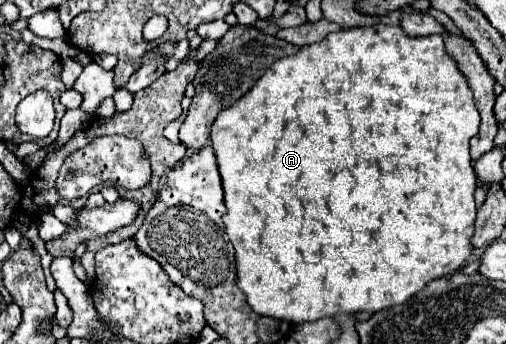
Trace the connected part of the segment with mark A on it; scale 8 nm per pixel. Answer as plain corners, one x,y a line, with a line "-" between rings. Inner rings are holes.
384,23
350,27
328,33
322,41
310,43
294,55
274,61
244,97
218,113
210,131
210,145
216,155
224,203
228,209
224,215
226,235
236,251
238,287
246,293
248,305
260,315
278,317
292,323
316,321
322,317
332,317
340,311
376,313
410,299
432,279
458,271
472,253
470,239
474,235
476,217
476,173
470,159
470,139
478,133
478,125
480,113
472,101
472,89
466,77
458,71
458,65
446,53
444,39
440,35
408,37
400,25

